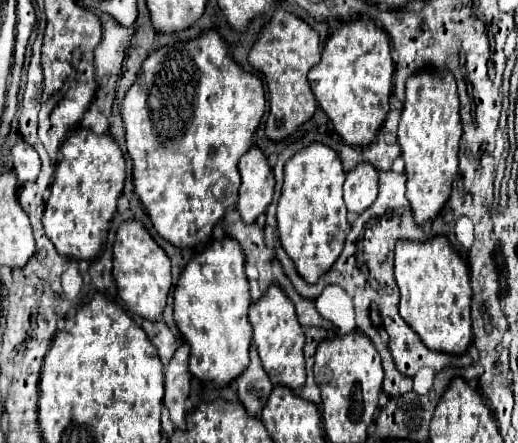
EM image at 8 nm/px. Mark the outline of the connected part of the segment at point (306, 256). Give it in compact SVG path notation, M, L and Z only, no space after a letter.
M311 142L289 158L283 174L283 190L277 204L279 238L303 280L315 284L339 258L349 228L349 216L343 202L345 170L333 148Z

